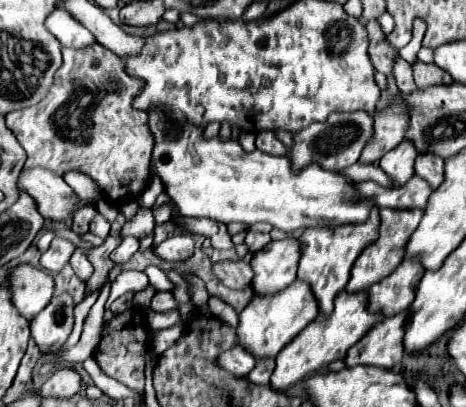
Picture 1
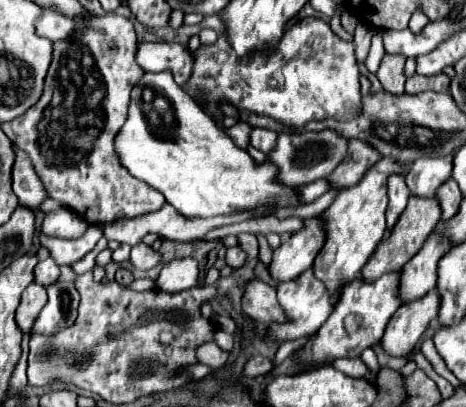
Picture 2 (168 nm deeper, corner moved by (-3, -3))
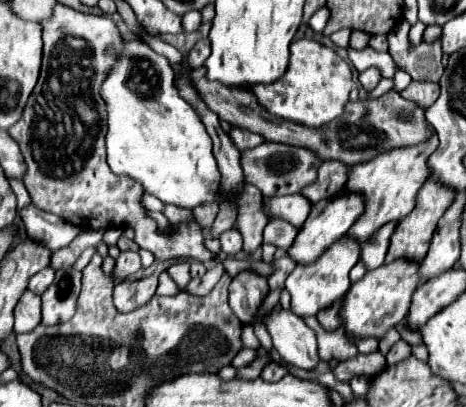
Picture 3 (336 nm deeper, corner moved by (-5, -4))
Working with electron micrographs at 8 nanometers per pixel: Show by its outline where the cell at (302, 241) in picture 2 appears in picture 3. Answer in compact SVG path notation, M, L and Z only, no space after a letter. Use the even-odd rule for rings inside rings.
M341 193L339 197L315 203L311 207L311 213L303 229L297 233L295 243L289 249L289 255L297 263L305 263L305 265L313 263L319 255L323 255L323 251L327 251L335 241L339 241L347 233L347 229L355 223L355 217L359 217L361 211L363 211L363 197L359 197L359 193Z

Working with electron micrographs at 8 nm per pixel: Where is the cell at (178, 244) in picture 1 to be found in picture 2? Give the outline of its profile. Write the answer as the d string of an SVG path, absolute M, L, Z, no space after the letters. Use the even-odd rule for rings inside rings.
M137 244L137 246L133 246L129 260L139 270L151 270L151 268L155 268L163 260L163 256L161 256L161 252L155 252L147 244Z

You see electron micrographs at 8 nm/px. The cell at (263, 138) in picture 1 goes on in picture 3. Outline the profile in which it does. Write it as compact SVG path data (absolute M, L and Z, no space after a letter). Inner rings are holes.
M231 127L231 131L227 133L231 137L231 141L235 143L235 147L239 151L245 151L245 149L253 149L257 145L263 143L263 137L257 135L257 133L251 133L247 129L239 129L239 127Z

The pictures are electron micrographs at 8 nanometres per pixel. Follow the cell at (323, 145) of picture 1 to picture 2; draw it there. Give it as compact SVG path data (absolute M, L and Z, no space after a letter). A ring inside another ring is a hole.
M325 128L321 132L301 132L301 134L281 132L277 146L267 156L267 160L279 168L281 182L291 186L305 186L313 180L331 176L337 164L341 164L341 160L345 158L347 148L349 140L345 140L345 136L337 136L337 132L333 132L331 128Z

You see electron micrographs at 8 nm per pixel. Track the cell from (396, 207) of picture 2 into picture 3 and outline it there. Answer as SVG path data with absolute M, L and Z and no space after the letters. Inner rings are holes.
M387 223L381 229L377 229L363 245L361 245L361 263L367 271L377 269L385 261L385 253L389 247L389 237L395 231L395 223Z

